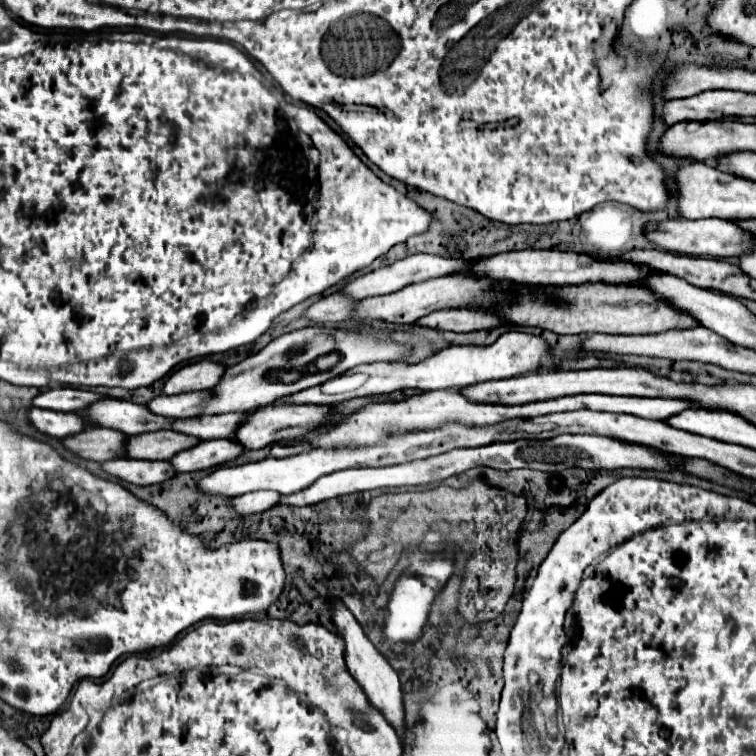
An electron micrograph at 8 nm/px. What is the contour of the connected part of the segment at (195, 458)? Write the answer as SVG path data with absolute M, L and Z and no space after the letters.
M204 439L198 441L192 449L184 449L170 459L174 473L188 473L188 471L202 471L218 467L234 457L238 457L244 449L236 445L232 439Z

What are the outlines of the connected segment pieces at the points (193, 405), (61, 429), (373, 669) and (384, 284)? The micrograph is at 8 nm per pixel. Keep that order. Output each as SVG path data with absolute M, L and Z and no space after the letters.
M196 391L196 393L182 393L182 395L158 395L152 401L146 403L146 407L156 413L162 415L166 419L190 419L190 417L198 417L198 413L202 411L204 403L208 401L210 391Z
M28 409L28 421L48 437L68 437L80 433L88 425L82 421L78 413L62 413L62 411L48 411L48 409Z
M332 601L332 607L334 607L334 623L338 627L338 633L346 641L346 663L348 663L350 673L362 685L362 689L368 695L368 699L372 701L372 705L376 705L384 713L384 717L390 721L390 725L396 729L396 733L400 737L404 737L404 705L402 705L402 689L400 689L396 671L368 641L368 637L364 635L362 627L354 619L354 615L340 601Z
M410 255L406 259L400 259L388 267L382 267L382 269L376 269L368 275L362 275L362 277L356 277L352 279L350 283L346 283L342 287L342 293L348 295L350 299L368 299L368 297L376 297L376 295L388 295L392 291L400 291L402 287L410 285L410 283L418 283L418 281L426 281L426 279L432 279L432 277L444 277L444 275L452 275L452 273L458 273L462 269L466 269L472 261L462 261L462 259L444 259L444 257L438 257L438 255Z

